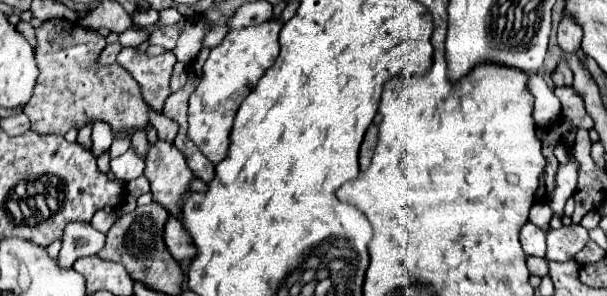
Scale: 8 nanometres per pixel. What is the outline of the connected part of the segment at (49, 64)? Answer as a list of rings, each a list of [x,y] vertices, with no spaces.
[[[47,20],[37,28],[35,62],[39,66],[39,78],[35,92],[23,110],[31,120],[31,130],[41,134],[65,134],[71,126],[81,128],[85,122],[95,120],[109,122],[113,132],[121,128],[131,132],[147,126],[147,104],[143,102],[141,88],[135,84],[135,78],[119,64],[97,64],[97,56],[105,44],[105,38],[95,30],[81,28],[77,22],[69,20]]]

